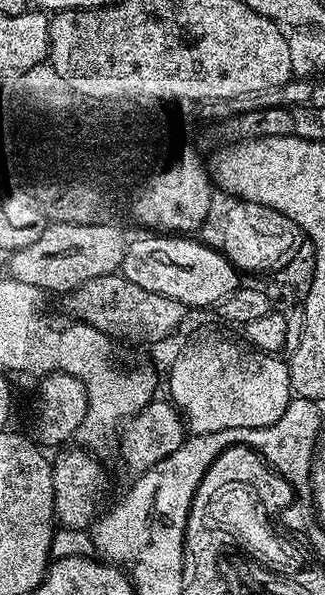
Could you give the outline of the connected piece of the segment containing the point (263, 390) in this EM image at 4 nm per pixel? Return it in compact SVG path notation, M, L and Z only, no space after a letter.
M206 336L203 340L188 341L175 354L174 365L170 368L168 396L193 435L203 436L225 428L267 428L290 405L292 389L289 363L281 355L260 352L249 343L241 343L225 340L222 336Z

